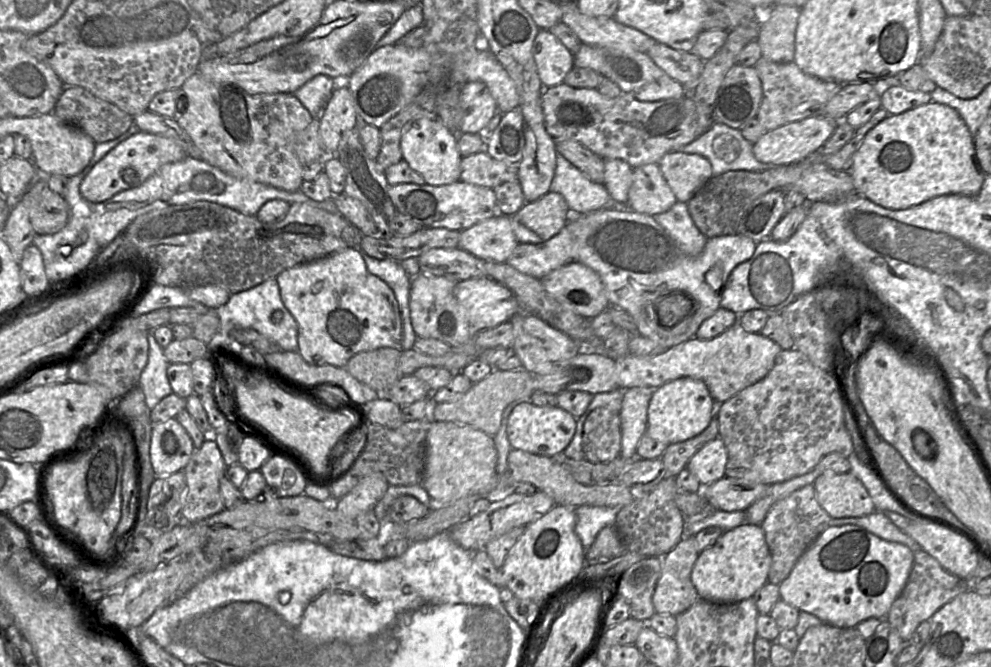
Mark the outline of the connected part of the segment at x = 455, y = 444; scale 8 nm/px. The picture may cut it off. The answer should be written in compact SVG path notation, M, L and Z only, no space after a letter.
M432 421L426 437L426 457L422 486L430 497L429 509L433 510L455 502L467 495L479 494L487 497L496 487L498 474L496 471L497 450L493 436L471 426L450 421Z

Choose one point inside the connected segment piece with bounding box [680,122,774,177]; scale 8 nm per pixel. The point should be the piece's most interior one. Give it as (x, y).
(725, 148)

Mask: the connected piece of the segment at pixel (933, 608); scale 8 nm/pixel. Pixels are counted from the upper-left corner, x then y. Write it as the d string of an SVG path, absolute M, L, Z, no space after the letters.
M924 550L914 552L914 563L908 581L883 620L896 629L904 642L908 642L921 622L929 620L942 606L969 589L969 581L945 570L930 554Z

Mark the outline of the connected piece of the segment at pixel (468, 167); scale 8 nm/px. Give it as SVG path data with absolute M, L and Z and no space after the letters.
M481 151L461 159L460 181L494 189L504 182L517 179L517 165L492 158Z

